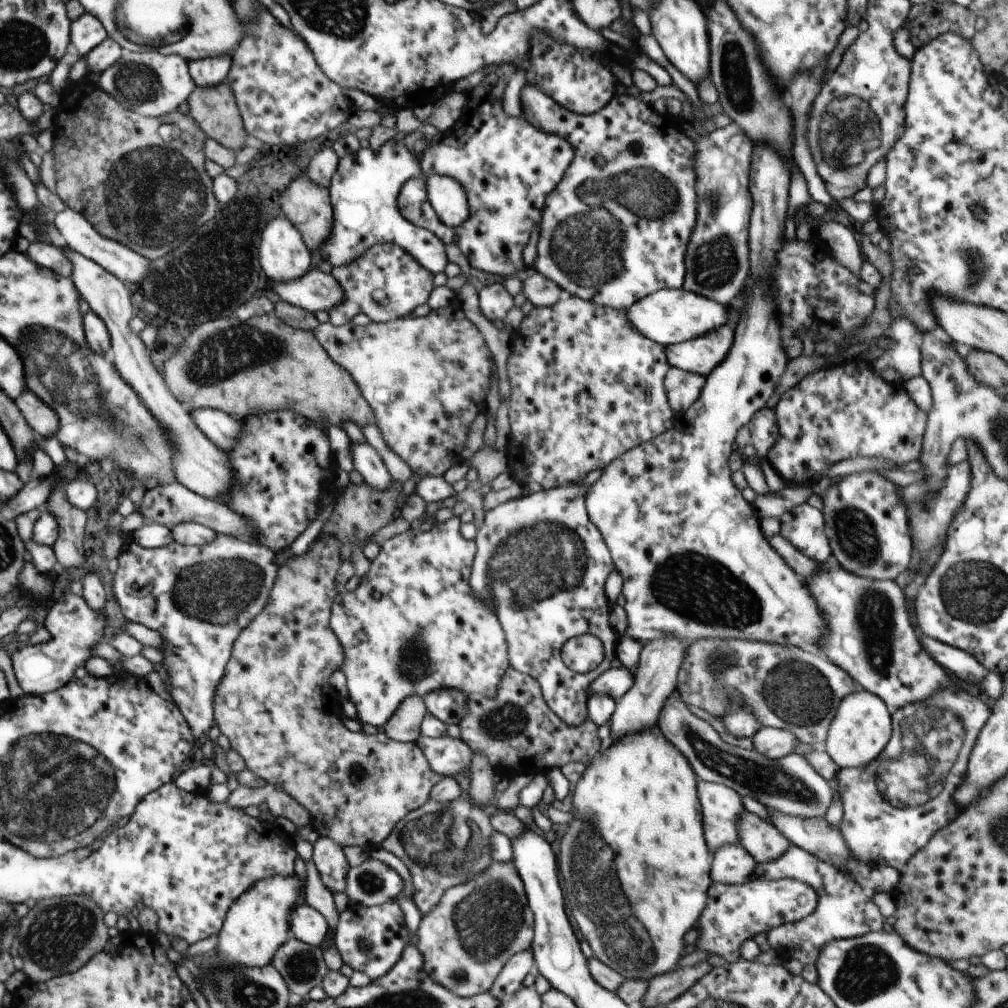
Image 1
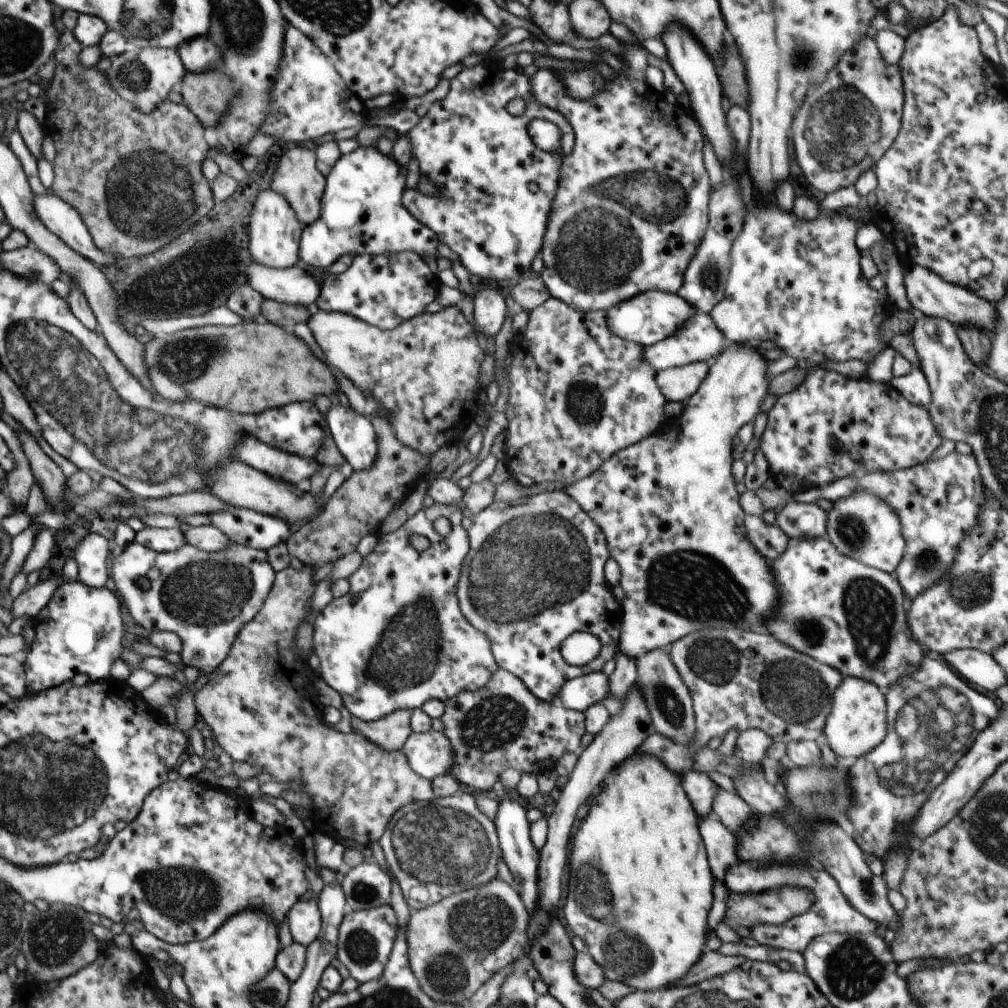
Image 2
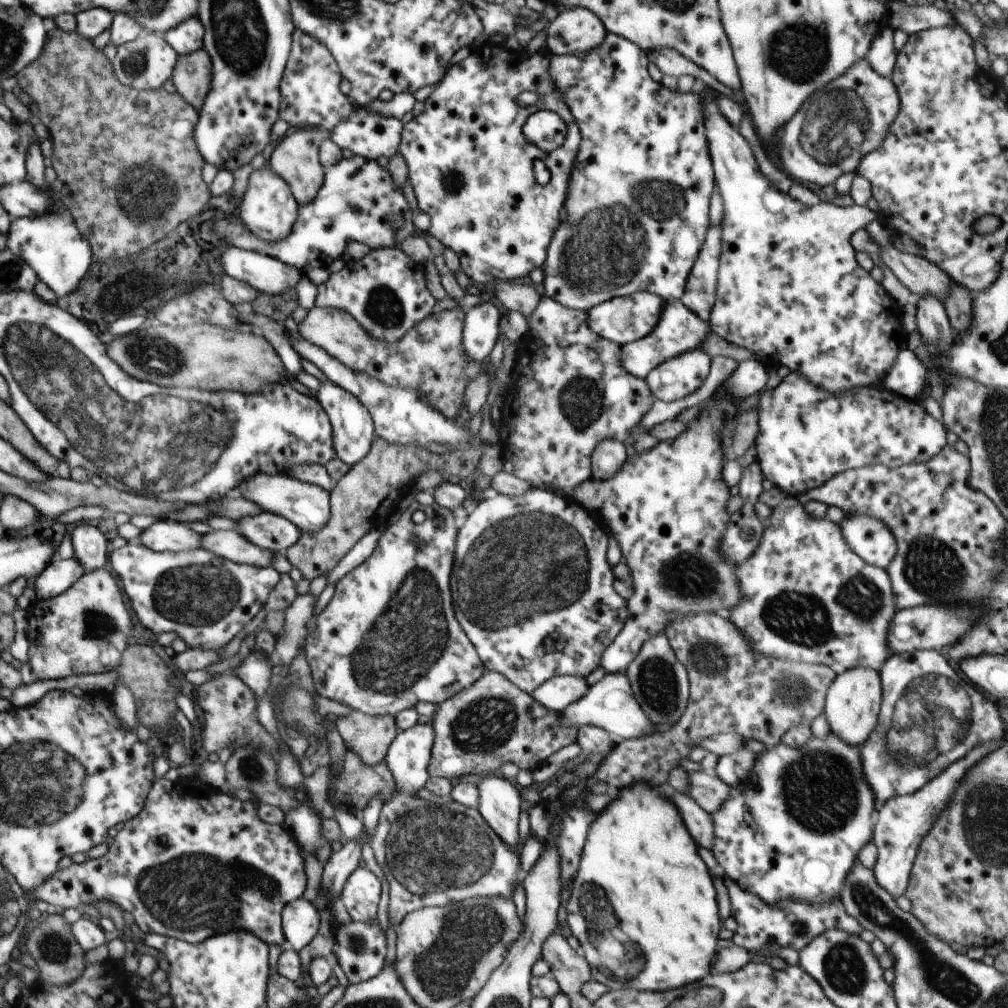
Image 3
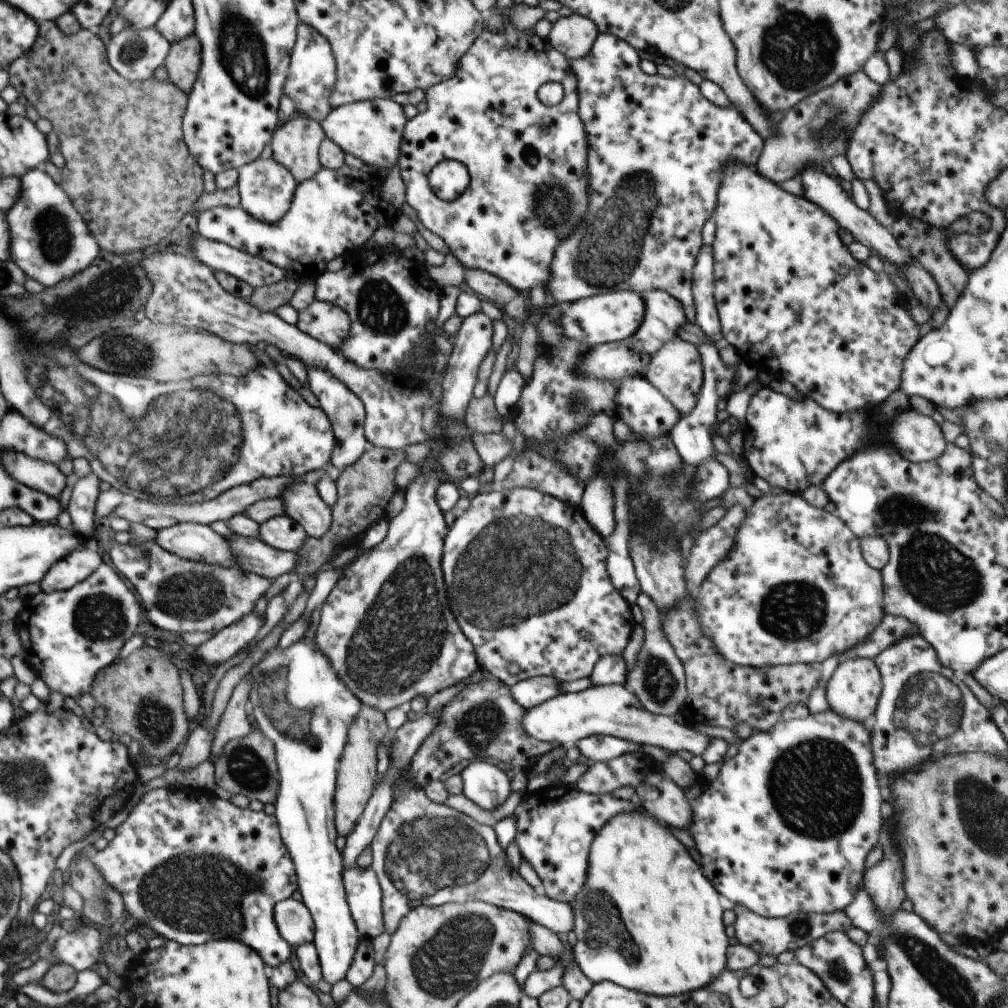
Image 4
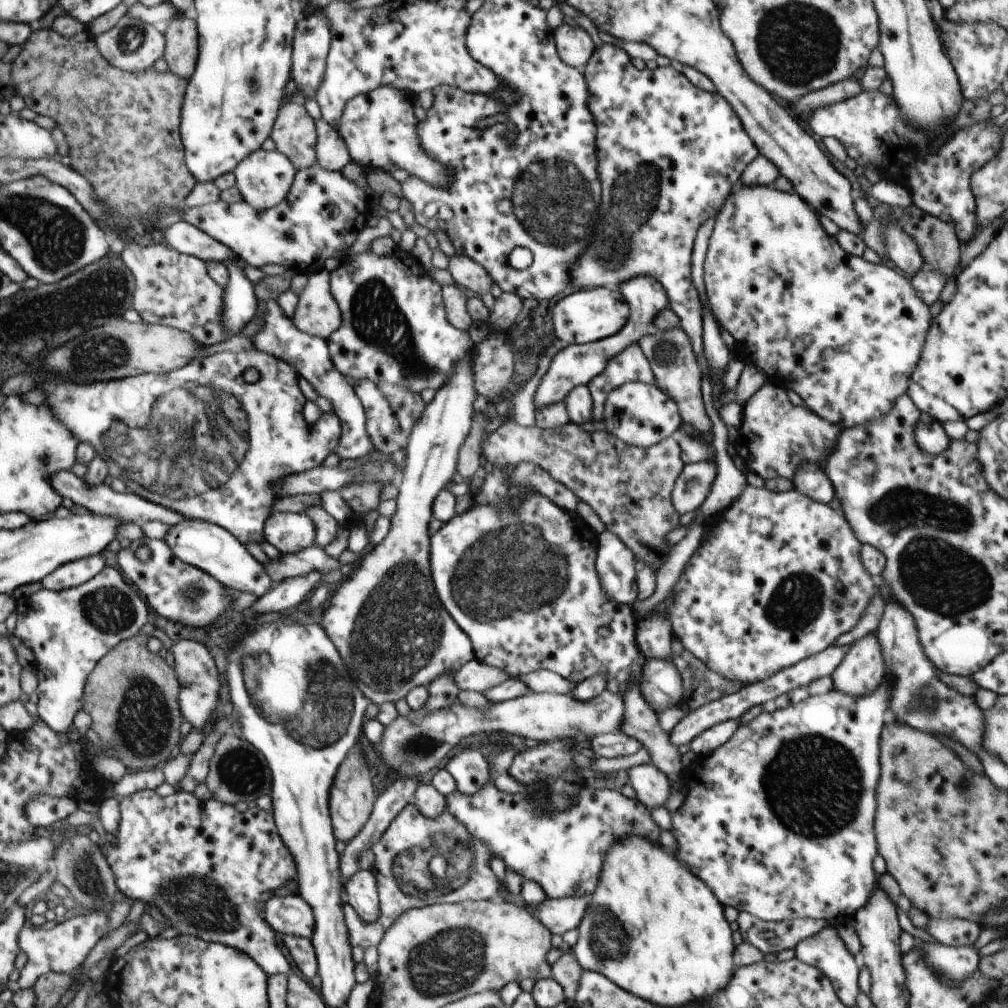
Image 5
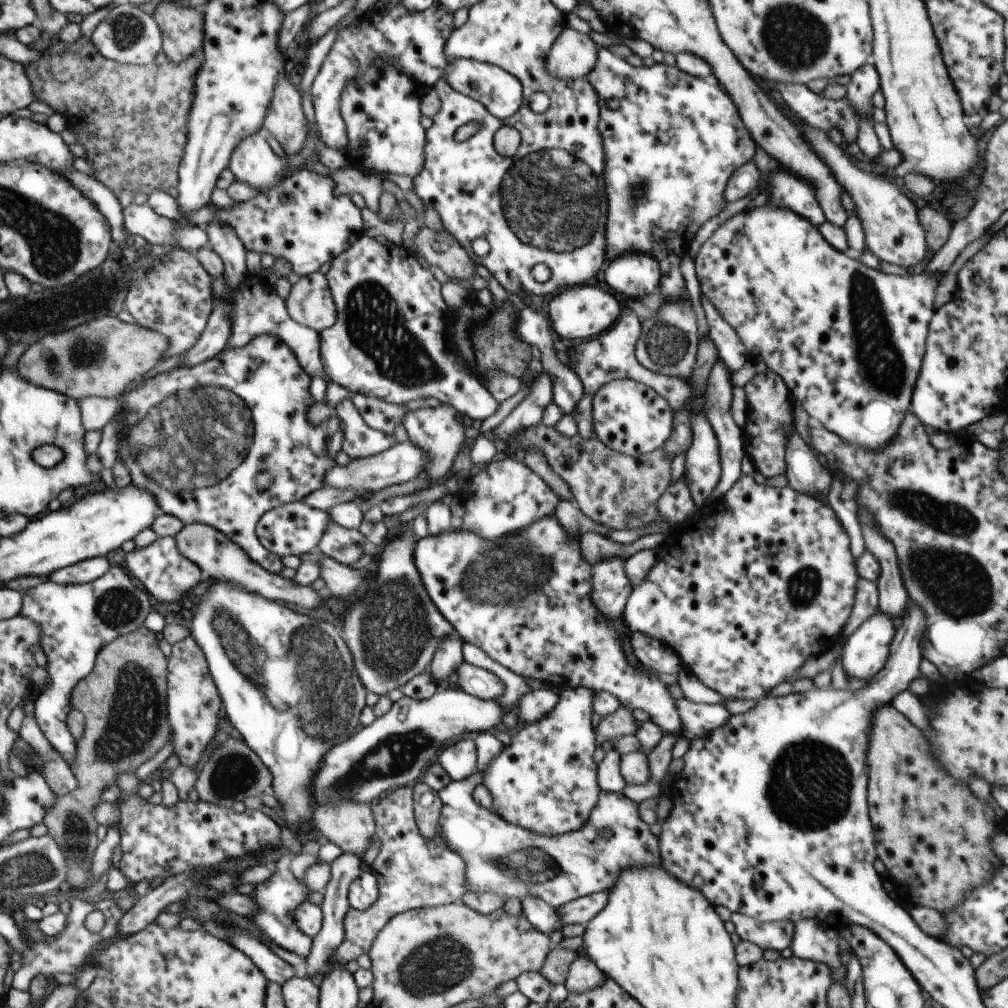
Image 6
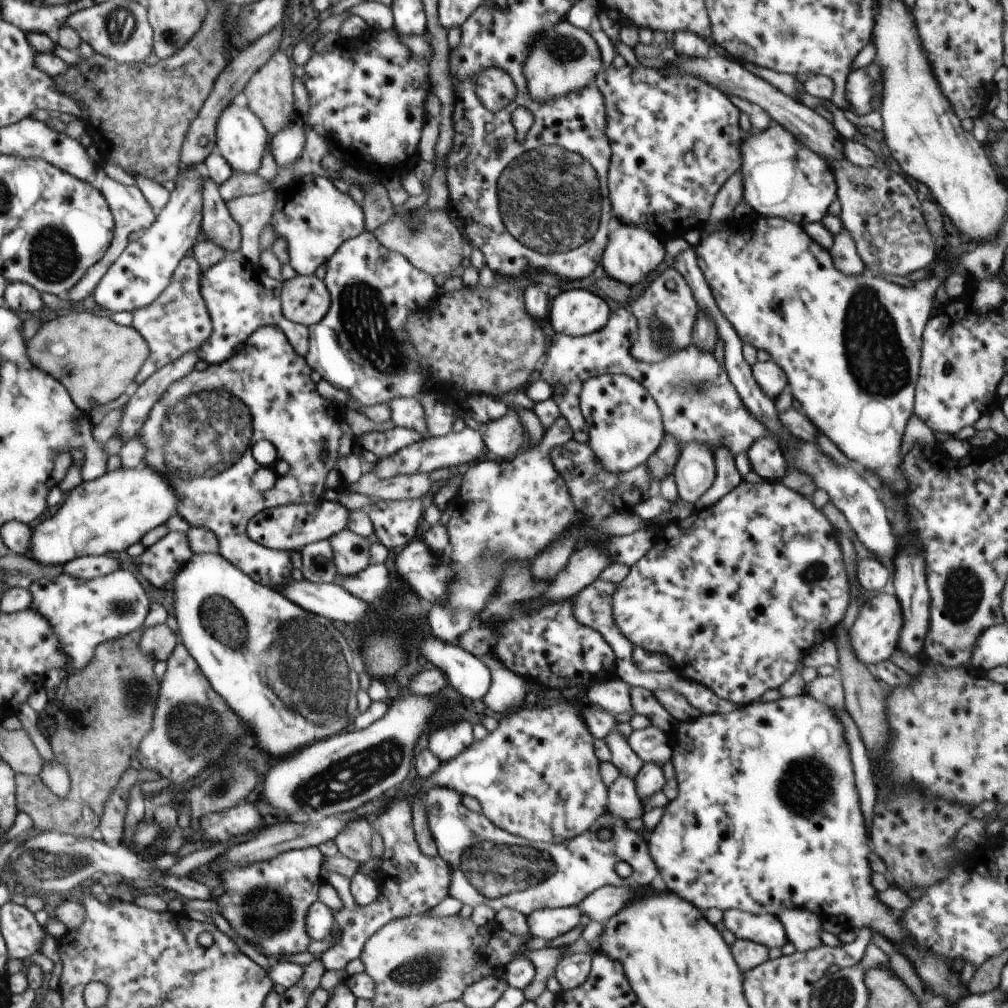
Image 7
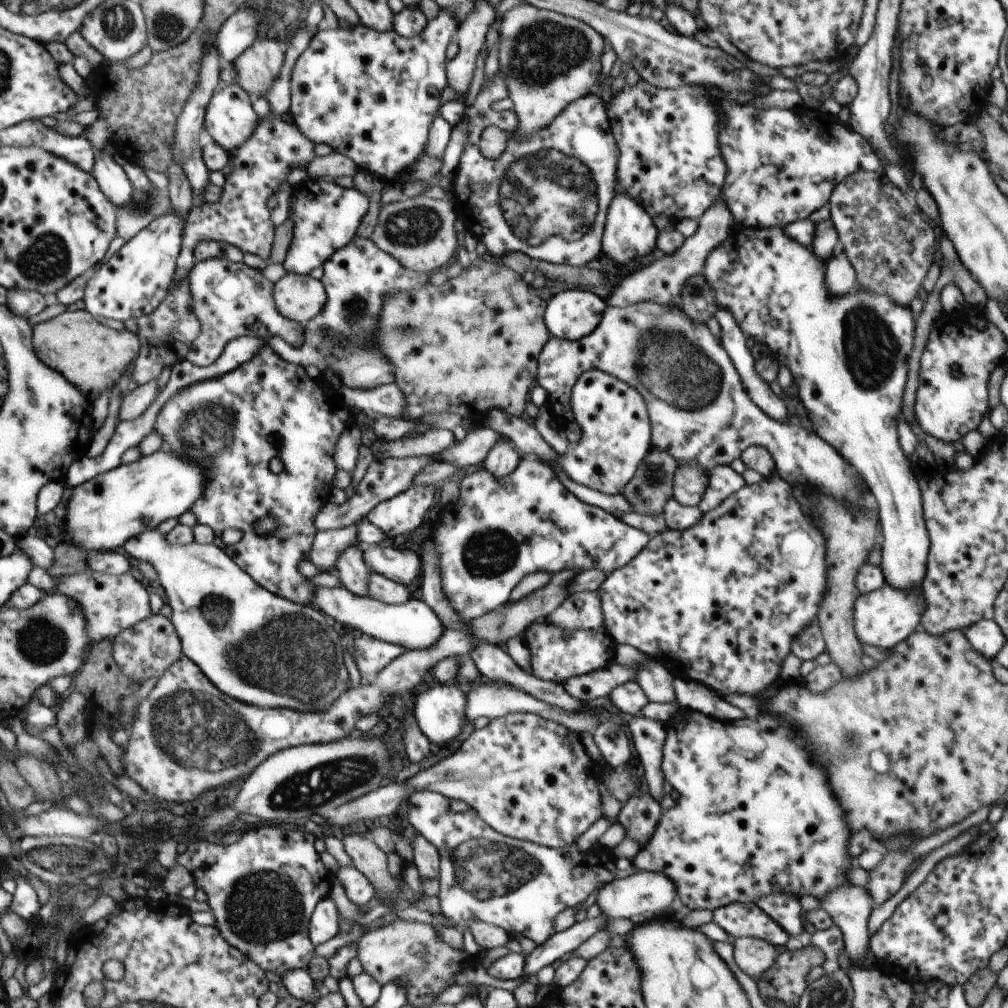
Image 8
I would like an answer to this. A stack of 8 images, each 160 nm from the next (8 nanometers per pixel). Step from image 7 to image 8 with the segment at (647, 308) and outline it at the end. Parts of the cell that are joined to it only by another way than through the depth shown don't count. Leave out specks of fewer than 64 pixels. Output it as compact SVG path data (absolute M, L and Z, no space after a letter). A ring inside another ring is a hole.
M722 198L717 200L710 206L710 209L699 219L700 226L696 233L689 238L685 238L684 244L676 250L674 254L664 254L662 258L646 264L642 268L638 268L636 272L631 272L630 276L622 278L622 282L618 282L614 286L604 302L607 306L625 308L632 306L638 302L656 302L662 306L678 306L680 307L680 292L684 282L694 274L700 274L704 271L706 258L712 250L719 250L720 246L726 241L726 238L733 233L737 227L732 214L728 212L728 206Z

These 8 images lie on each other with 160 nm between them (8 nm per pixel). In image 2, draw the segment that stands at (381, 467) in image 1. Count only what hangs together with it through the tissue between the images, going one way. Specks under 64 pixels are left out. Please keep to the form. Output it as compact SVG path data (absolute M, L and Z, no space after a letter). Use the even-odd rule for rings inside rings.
M335 399L325 418L334 443L354 471L372 468L378 454L372 422L364 414Z

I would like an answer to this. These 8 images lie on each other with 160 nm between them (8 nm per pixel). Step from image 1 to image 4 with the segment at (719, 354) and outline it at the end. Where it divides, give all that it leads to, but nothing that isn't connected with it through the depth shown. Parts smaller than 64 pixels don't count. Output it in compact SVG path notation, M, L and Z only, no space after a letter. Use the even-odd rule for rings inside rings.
M661 290L643 292L641 295L645 302L645 315L640 328L630 338L591 348L583 355L575 369L581 378L582 376L596 377L618 384L624 377L644 376L656 351L659 351L660 347L668 341L678 338L678 329L688 323L684 309L678 299Z

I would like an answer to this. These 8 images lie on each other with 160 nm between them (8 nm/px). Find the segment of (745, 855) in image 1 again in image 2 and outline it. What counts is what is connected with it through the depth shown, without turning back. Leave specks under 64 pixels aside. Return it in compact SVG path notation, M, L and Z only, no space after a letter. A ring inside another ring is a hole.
M715 816L697 817L698 830L705 844L713 876L724 881L724 874L728 868L738 865L734 834L729 832Z

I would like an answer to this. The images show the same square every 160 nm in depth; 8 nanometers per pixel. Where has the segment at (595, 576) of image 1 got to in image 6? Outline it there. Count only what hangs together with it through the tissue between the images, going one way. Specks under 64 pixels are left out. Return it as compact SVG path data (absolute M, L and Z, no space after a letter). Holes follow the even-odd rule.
M548 516L526 530L494 542L458 529L440 536L419 538L412 550L412 560L430 600L464 643L484 650L492 660L518 676L540 680L551 686L552 691L584 686L594 694L610 692L624 708L648 713L649 720L661 729L662 736L682 733L683 725L666 680L646 667L638 670L638 666L628 666L618 632L594 608L590 598L593 566L584 562L579 540L580 537L570 540L555 516Z

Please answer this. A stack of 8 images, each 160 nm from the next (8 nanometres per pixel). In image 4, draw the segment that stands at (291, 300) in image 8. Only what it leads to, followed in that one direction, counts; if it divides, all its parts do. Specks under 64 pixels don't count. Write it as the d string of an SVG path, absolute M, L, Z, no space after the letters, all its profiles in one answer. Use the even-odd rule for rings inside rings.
M316 298L299 312L295 325L308 336L338 350L349 337L351 320L348 313L339 306Z

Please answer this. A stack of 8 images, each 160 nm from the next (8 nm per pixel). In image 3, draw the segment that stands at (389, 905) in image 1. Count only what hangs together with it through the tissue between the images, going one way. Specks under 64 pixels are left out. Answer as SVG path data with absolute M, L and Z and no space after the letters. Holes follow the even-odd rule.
M352 919L339 926L333 948L337 961L350 984L359 983L375 977L383 969L386 960L386 935L378 925L377 919L369 923Z

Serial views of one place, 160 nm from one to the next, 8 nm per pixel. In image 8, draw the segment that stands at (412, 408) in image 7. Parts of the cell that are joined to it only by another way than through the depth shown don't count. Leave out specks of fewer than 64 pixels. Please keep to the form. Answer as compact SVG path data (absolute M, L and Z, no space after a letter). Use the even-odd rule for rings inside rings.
M395 383L376 386L371 390L361 390L339 385L340 397L350 409L356 409L365 414L387 416L402 419L404 408L404 394Z

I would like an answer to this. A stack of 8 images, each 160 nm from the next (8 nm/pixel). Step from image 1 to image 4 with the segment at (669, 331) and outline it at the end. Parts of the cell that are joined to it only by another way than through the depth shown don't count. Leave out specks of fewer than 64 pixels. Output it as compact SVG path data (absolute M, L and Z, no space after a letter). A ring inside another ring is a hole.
M604 291L562 306L560 328L566 337L582 345L595 347L630 338L639 328L645 315L645 302L641 293L634 291Z

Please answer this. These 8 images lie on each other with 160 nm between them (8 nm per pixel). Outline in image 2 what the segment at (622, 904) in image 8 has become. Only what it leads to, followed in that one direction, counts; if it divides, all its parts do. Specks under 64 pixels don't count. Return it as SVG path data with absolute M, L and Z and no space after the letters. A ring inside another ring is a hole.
M433 729L422 733L412 732L406 738L402 752L414 774L429 778L444 775L454 760L448 738L442 731L435 732ZM472 794L402 806L388 820L379 842L412 912L498 878L502 850L496 828L478 810Z

